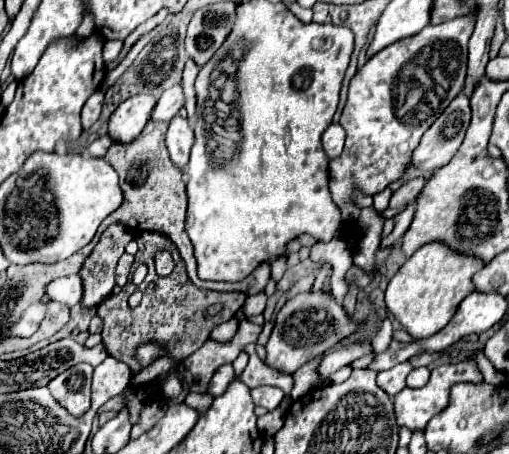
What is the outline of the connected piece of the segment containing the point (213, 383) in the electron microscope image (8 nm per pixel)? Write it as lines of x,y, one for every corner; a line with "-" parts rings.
231,363
219,367
217,373
213,375
213,379
209,381
209,389
207,389
207,393
209,393
211,397
215,397
215,395
223,395
223,391
227,389
227,385
229,385
233,379
235,379
235,371
233,371
233,365
231,365

